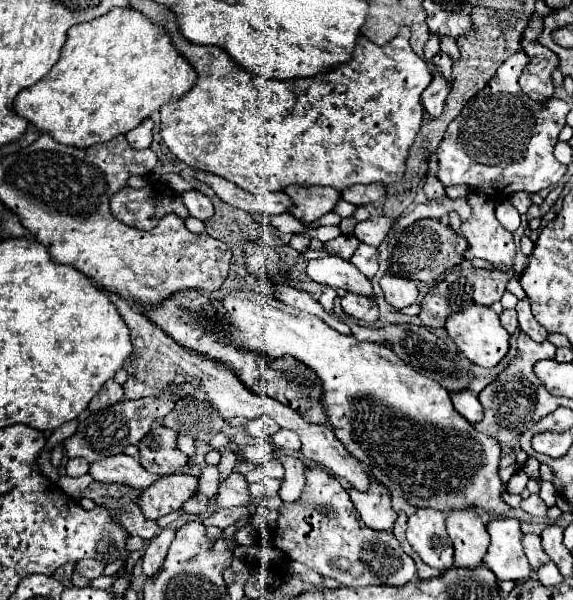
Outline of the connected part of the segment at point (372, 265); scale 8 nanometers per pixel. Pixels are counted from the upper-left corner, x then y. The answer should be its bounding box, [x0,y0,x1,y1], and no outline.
[349,245,379,279]

